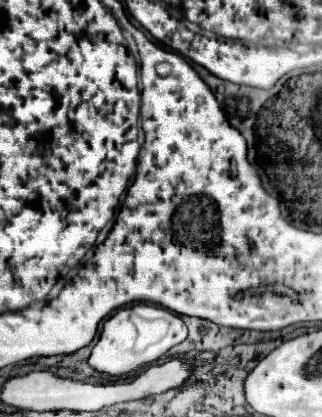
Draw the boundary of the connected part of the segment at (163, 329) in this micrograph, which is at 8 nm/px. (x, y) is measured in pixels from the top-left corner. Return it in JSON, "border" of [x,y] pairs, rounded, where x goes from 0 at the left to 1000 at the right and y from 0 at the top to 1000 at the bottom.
{"border":[[[416,729],[404,739],[373,739],[354,748],[317,782],[311,811],[280,849],[280,878],[304,892],[342,902],[379,902],[429,887],[466,868],[503,859],[534,830],[571,820],[584,806],[584,787],[559,758],[528,748],[522,739],[484,729]]]}

